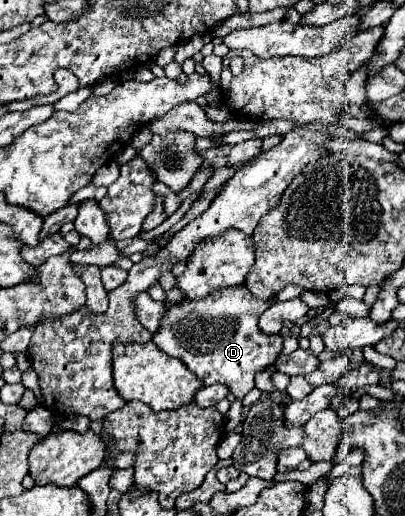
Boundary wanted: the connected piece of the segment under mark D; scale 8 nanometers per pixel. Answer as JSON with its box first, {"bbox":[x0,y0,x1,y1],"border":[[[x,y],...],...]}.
{"bbox":[152,285,284,399],"border":[[[246,285],[234,287],[234,289],[220,289],[210,299],[202,299],[202,301],[184,299],[178,305],[168,305],[166,307],[166,321],[162,321],[162,329],[158,333],[154,333],[152,341],[166,355],[182,359],[186,363],[186,367],[204,385],[222,383],[230,389],[230,393],[236,395],[236,399],[242,399],[254,387],[254,375],[258,371],[264,371],[266,367],[270,367],[282,351],[282,341],[284,339],[280,335],[264,335],[258,329],[260,313],[266,311],[266,307],[270,307],[270,303],[274,303],[274,301],[276,299],[264,303],[264,301],[258,301],[258,299],[250,297],[250,291],[246,289]]]}

